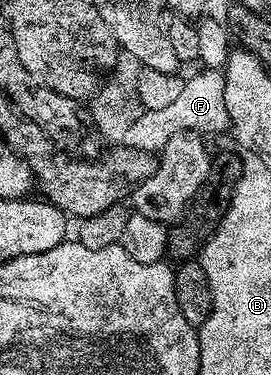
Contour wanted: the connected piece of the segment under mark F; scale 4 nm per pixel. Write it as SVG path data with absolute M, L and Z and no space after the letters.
M220 71L197 72L185 80L182 92L168 106L159 110L144 110L141 116L121 130L120 143L126 148L160 153L175 134L180 132L221 132L229 128L229 115L225 101L225 77Z

